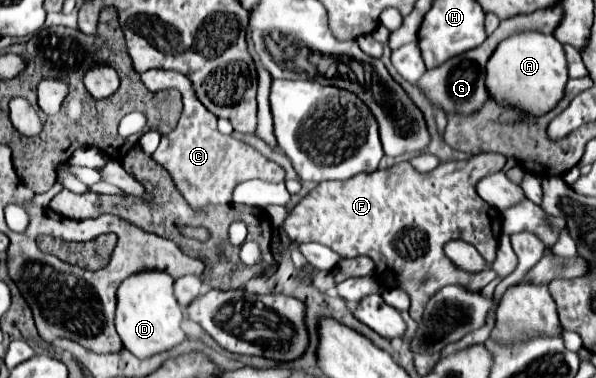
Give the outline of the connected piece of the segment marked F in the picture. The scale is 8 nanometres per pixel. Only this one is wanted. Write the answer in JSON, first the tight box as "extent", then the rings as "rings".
{"extent":[283,153,503,323],"rings":[[[481,153],[465,161],[443,163],[429,173],[417,173],[409,161],[403,161],[389,169],[353,175],[345,181],[325,181],[293,207],[283,222],[283,229],[291,243],[323,243],[343,257],[371,257],[383,287],[403,287],[409,293],[409,313],[419,323],[425,303],[441,287],[459,285],[471,293],[479,293],[497,277],[493,269],[479,273],[457,269],[443,253],[443,245],[451,239],[461,239],[475,245],[487,263],[495,261],[501,215],[477,195],[475,185],[485,175],[503,167],[503,155]]]}

